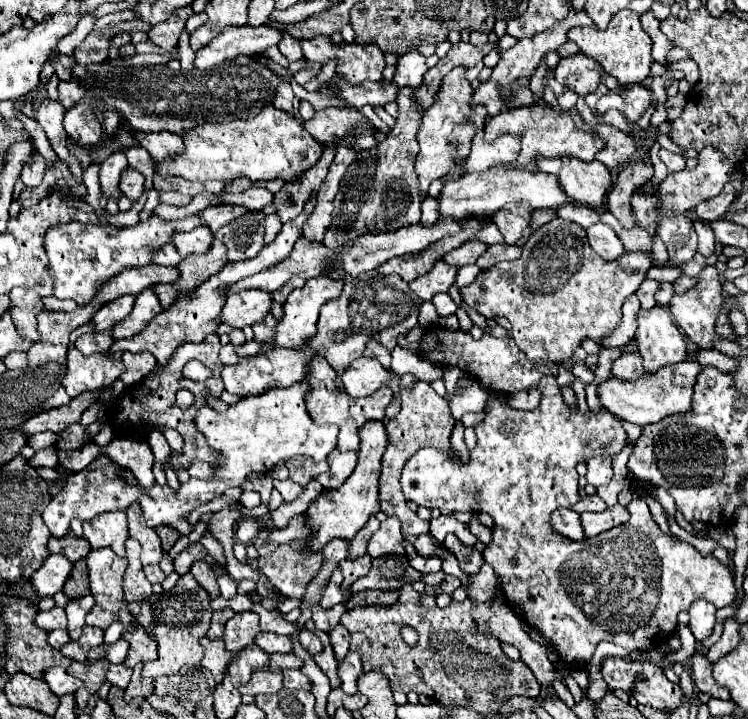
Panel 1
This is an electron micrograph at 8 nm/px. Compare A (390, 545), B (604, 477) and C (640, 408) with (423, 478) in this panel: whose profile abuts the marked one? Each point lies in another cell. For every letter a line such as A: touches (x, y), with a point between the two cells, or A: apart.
A: apart
B: touches (598, 455)
C: touches (610, 413)

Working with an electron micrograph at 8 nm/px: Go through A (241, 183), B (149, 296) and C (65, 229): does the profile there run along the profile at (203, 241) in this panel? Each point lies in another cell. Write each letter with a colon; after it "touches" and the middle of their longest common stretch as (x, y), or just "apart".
A: apart
B: apart
C: touches (184, 231)

